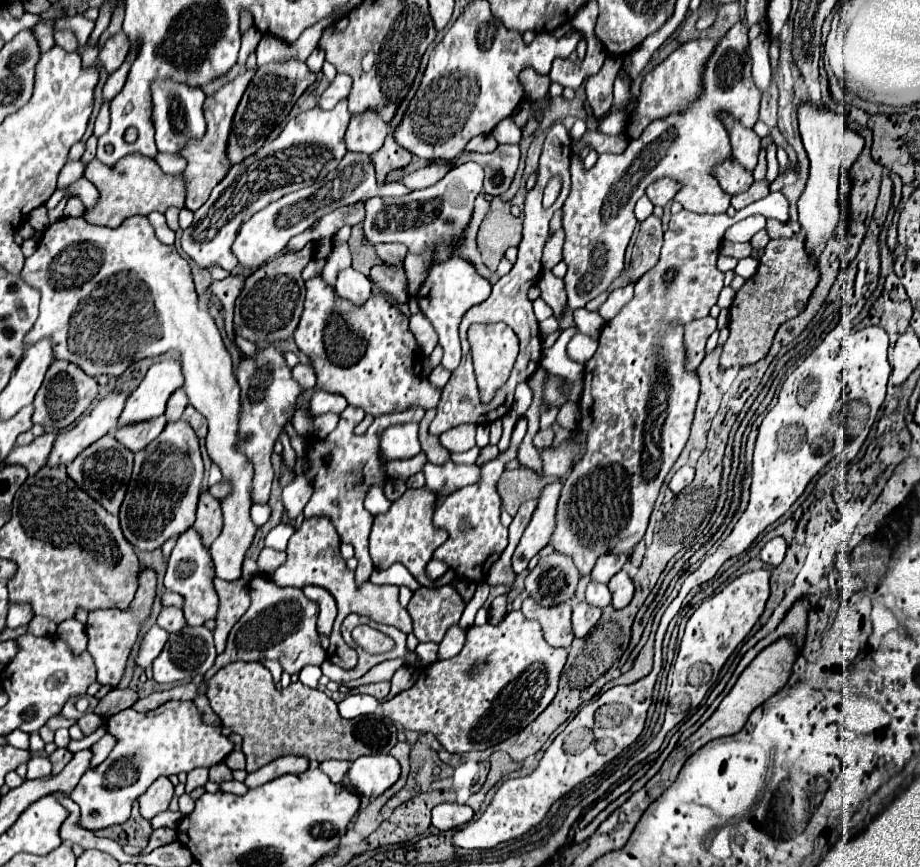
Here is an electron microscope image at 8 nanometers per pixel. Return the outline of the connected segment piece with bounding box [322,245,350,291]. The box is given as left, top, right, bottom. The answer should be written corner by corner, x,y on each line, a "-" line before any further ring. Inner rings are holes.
338,245
332,249
328,261
326,261
326,267
322,271
322,279
334,287
336,291
336,277
342,269
350,267
350,251
348,251
348,245

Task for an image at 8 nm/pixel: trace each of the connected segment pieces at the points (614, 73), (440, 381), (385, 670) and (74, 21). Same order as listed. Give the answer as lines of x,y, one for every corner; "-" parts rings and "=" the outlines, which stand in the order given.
608,55
602,69
596,75
588,77
586,81
586,97
596,117
602,117
612,107
612,85
614,77
618,77
620,67
622,67
622,57
=
434,367
434,371
430,373
430,377
428,377
428,381
434,385
434,387
438,387
438,389
442,389
442,385
446,383
446,375
450,375
444,367
=
393,659
383,661
374,667
372,667
364,676
360,679
342,682
340,686
344,685
350,688
356,688
361,685
370,683
377,683
382,681
390,681
395,671
404,664
402,659
=
76,15
76,17
56,17
56,19
50,19
54,23
54,31
72,31
74,37
78,39
78,49
82,51
92,29
94,29
94,21
88,21
84,19
82,15

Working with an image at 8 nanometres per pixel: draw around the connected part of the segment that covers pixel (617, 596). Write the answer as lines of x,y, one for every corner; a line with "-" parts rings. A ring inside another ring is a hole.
618,571
608,581
608,587
610,587
610,593
612,593
612,605
616,609
622,609
622,607
626,607
630,603
632,595
634,595
634,583
624,571

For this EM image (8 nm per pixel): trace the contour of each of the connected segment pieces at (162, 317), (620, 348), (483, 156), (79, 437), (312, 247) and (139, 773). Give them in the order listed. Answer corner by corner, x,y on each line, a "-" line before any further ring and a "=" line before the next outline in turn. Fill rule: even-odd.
62,217
52,223
40,237
38,249
26,259
20,275
30,287
42,293
40,315
34,327
26,333
24,345
30,347
40,339
52,339
52,351
56,359
66,359
82,367
88,375
122,375
134,361
148,357
148,351
178,351
182,363
182,375
190,405
196,407
208,419
206,449
214,463
222,469
222,479
232,481
232,493
222,501
224,529
210,545
210,555
216,567
216,577
234,581
242,573
244,555
254,539
256,525
250,519
250,485
252,465
236,451
238,441
238,411
240,411
240,387
232,373
230,353
222,343
220,331
208,311
200,311
198,295
194,289
192,269
188,261
176,251
174,245
164,245
156,239
152,225
146,217
130,217
120,227
110,229
104,225
92,225
84,217
=
774,191
768,197
736,211
736,217
728,217
726,213
702,215
686,209
672,215
668,231
664,233
664,245
658,263
640,277
634,287
634,299
624,305
622,311
602,329
600,347
586,363
584,391
578,403
580,429
586,433
586,451
564,481
556,509
556,529
550,537
554,551
572,557
580,575
590,575
596,559
608,551
616,555
630,555
646,533
658,491
670,467
678,459
684,443
688,441
696,399
700,393
698,371
686,369
684,325
710,313
710,307
716,303
718,293
724,287
724,273
716,267
722,237
728,227
750,215
764,215
766,219
786,221
788,199
782,191
-
612,465
620,465
624,473
612,473
=
498,145
492,153
472,153
464,151
458,159
450,161
452,165
464,163
464,161
476,161
482,165
486,179
484,179
484,191
490,195
502,195
516,173
520,159
518,145
=
110,393
104,399
100,399
98,405
74,429
58,433
46,465
50,465
50,467
68,465
86,447
90,447
100,437
110,433
114,429
114,423
118,421
118,415
122,413
124,401
126,401
126,395
=
310,241
304,249
278,255
278,259
272,259
270,263
262,265
260,269
256,269
252,275
246,277
244,287
236,299
236,311
234,311
236,335
252,339
252,343
258,341
278,343
294,335
294,329
298,327
300,315
304,311
304,295
306,295
302,269
314,259
314,253
316,253
316,243
=
168,701
160,705
154,711
138,713
134,709
124,709
110,717
106,723
108,731
118,737
118,745
112,749
106,761
102,761
98,767
92,767
86,771
80,779
80,783
74,787
70,797
80,805
80,827
88,831
98,831
110,825
124,823
130,817
132,803
160,777
160,775
174,775
180,771
192,771
196,767
212,767
216,763
222,763
226,755
234,749
234,745
228,741
228,737
222,737
218,727
202,725
200,711
192,701

